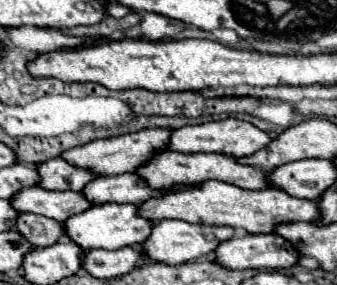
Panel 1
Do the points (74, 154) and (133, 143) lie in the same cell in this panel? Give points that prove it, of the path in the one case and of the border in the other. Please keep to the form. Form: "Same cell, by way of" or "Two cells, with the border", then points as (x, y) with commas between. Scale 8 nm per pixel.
Same cell, by way of (104, 150)

